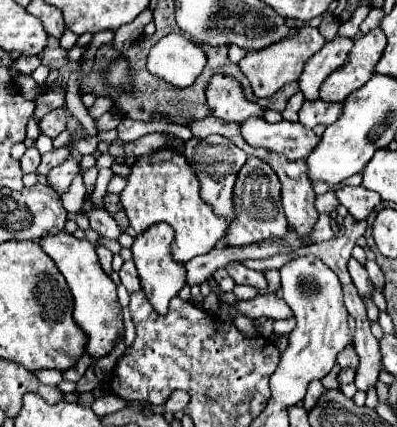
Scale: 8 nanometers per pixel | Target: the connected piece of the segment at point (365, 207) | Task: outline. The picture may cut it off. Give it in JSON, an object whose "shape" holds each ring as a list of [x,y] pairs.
{"shape":[[[347,184],[337,190],[337,198],[355,220],[365,220],[373,212],[373,208],[381,202],[379,194],[367,190],[365,186],[347,186]]]}

